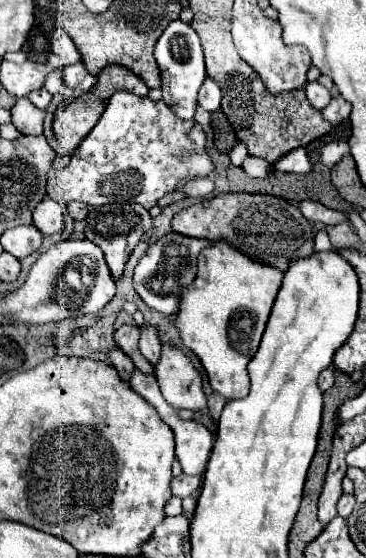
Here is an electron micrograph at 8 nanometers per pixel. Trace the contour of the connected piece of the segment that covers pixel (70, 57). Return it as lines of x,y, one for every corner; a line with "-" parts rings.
63,29
55,31
55,37
53,37
53,55
59,59
57,67
67,67
67,65
83,61
81,53
77,51
77,47
71,43
71,37

